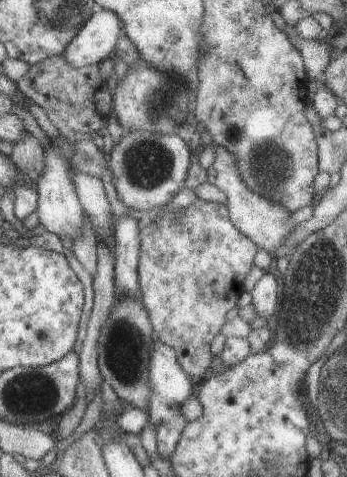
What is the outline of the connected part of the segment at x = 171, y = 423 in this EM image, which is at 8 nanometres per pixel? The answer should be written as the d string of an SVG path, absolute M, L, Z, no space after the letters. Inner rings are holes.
M158 339L151 349L151 360L148 370L149 386L151 394L149 399L149 414L157 431L159 454L170 460L177 451L178 442L181 440L185 427L189 421L184 417L182 404L186 403L194 393L192 383L196 380L180 365L177 351L166 345L166 342Z

